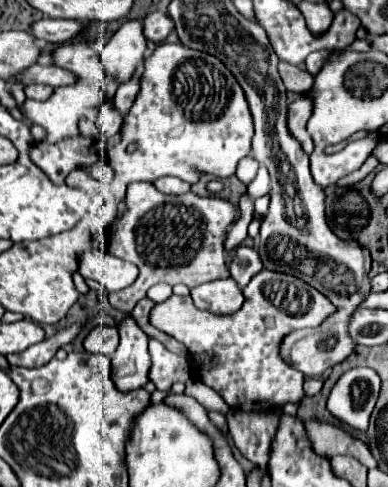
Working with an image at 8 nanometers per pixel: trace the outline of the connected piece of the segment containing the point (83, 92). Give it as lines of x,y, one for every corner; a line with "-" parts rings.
80,41
80,43
56,47
52,51
52,59
54,59
54,65
78,75
78,83
74,83
70,87
56,87
54,93
50,95
50,99
46,99
46,101
26,99
24,113
32,123
46,127
48,143
58,143
60,139
80,135
80,129
78,129
80,119
92,121
92,117
100,109
100,105
105,101
113,100
114,93
118,89
118,81
114,79
114,75
106,75
102,61
100,61
100,53
94,49
92,41

